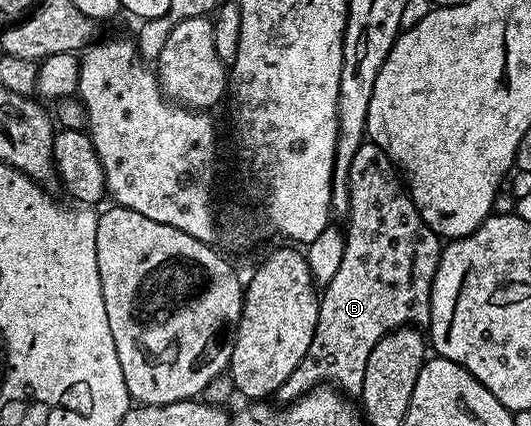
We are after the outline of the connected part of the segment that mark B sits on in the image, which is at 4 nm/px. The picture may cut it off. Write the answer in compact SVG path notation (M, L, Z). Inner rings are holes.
M365 142L356 151L350 170L348 220L350 229L347 227L344 232L344 262L340 262L336 278L332 278L332 282L328 282L321 293L312 346L308 346L308 354L304 354L300 366L288 374L284 386L278 388L277 399L282 399L279 401L293 402L304 393L329 384L346 394L361 393L368 356L386 333L403 326L426 326L430 323L432 282L436 278L444 244L426 225L424 218L420 218L407 185L385 148Z

